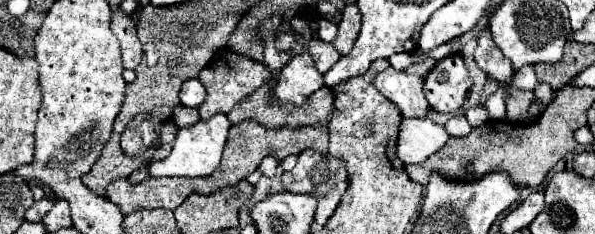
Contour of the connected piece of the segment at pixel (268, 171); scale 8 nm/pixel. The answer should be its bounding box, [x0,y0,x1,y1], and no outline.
[259,155,279,178]

